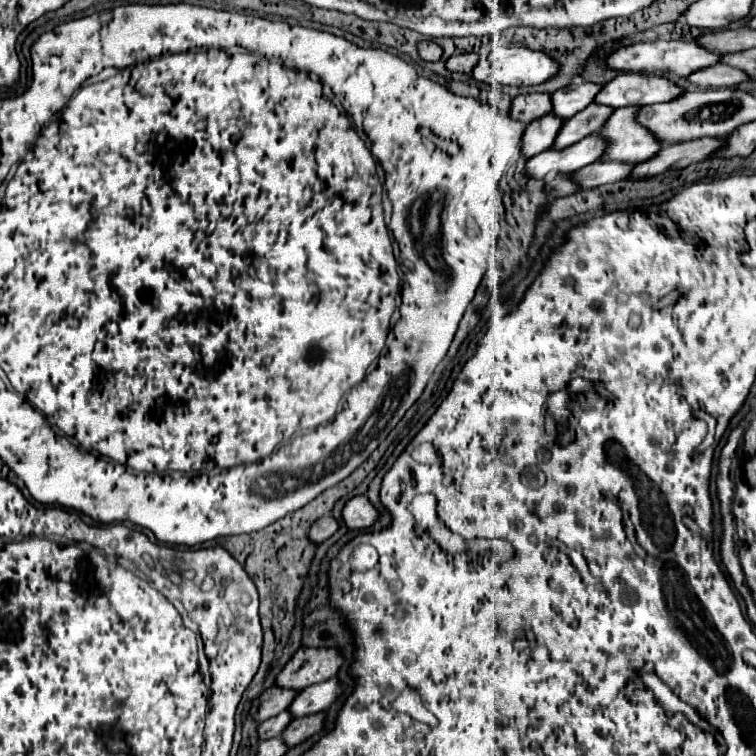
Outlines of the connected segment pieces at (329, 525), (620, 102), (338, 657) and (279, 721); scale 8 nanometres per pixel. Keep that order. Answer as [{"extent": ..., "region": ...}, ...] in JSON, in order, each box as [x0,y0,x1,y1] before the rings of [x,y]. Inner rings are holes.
[{"extent":[310,516,338,544],"region":[[[324,516],[324,518],[316,520],[314,526],[310,528],[310,540],[322,544],[332,534],[336,534],[336,530],[338,530],[338,520],[334,516]]]},{"extent":[594,74,684,108],"region":[[[618,74],[614,80],[604,84],[594,102],[622,108],[670,102],[682,94],[684,90],[664,74]]]},{"extent":[276,648,344,690],"region":[[[300,648],[278,674],[276,684],[302,690],[334,678],[342,668],[342,662],[344,656],[338,648]]]},{"extent":[258,712,292,740],"region":[[[282,712],[282,714],[274,716],[274,718],[264,720],[264,722],[258,726],[258,736],[260,736],[260,740],[268,740],[268,738],[274,738],[274,736],[280,736],[290,722],[292,722],[292,714],[288,714],[288,712]]]}]

